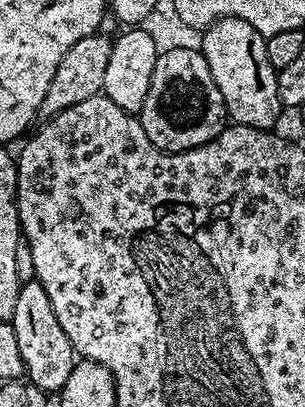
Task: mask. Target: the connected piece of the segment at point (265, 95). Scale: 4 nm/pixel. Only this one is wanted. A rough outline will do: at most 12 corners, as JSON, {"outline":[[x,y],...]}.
{"outline":[[236,17],[202,30],[228,118],[274,130],[285,106],[267,38]]}

